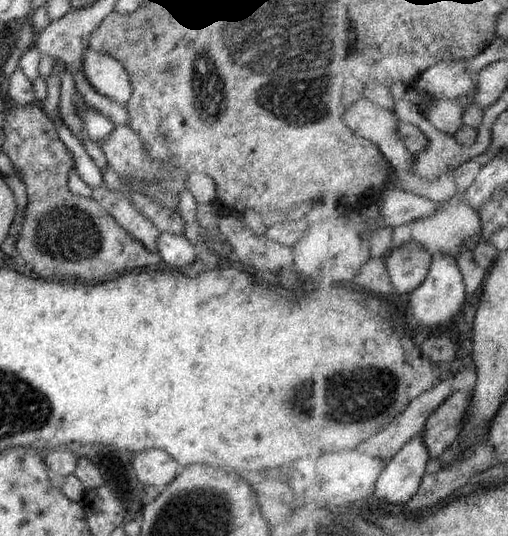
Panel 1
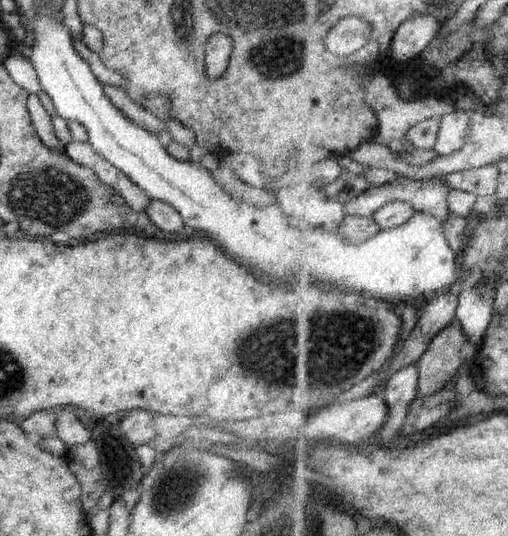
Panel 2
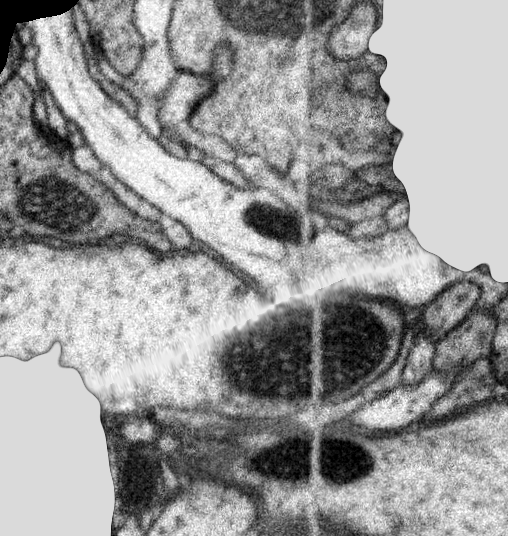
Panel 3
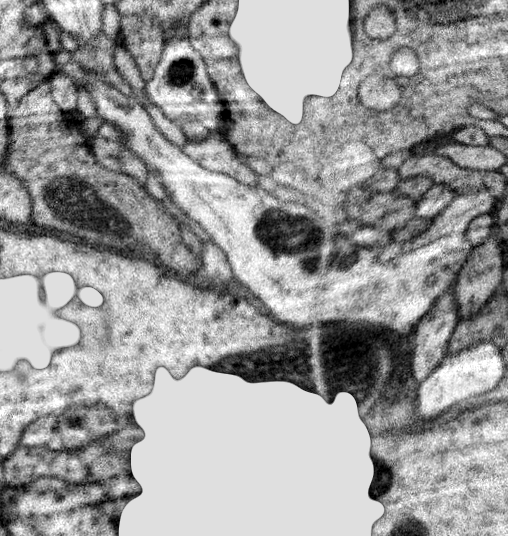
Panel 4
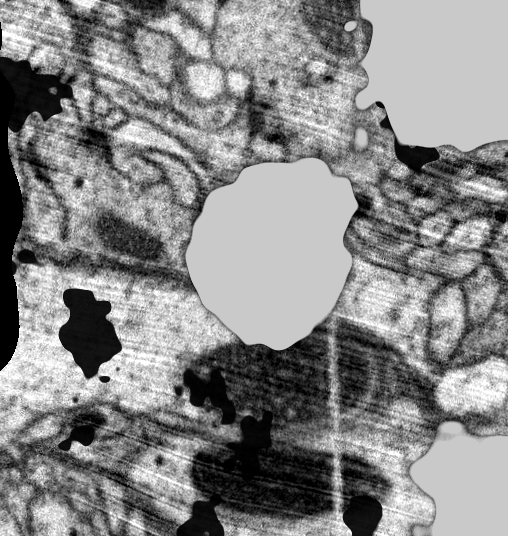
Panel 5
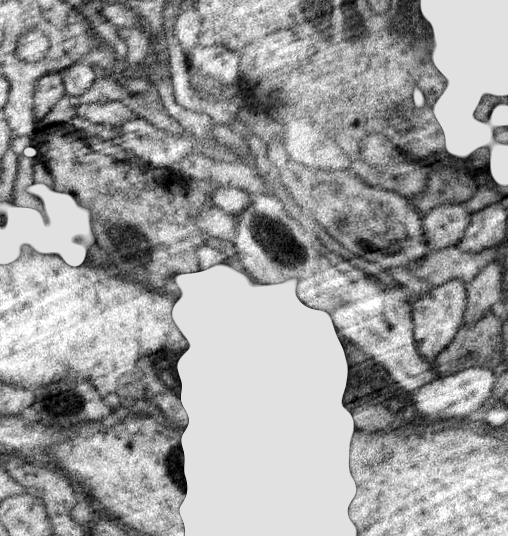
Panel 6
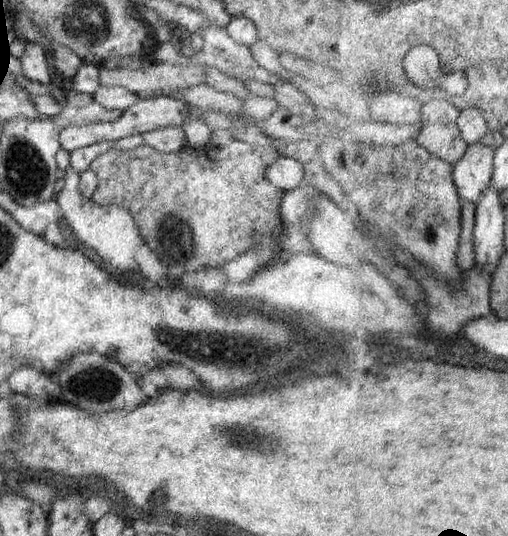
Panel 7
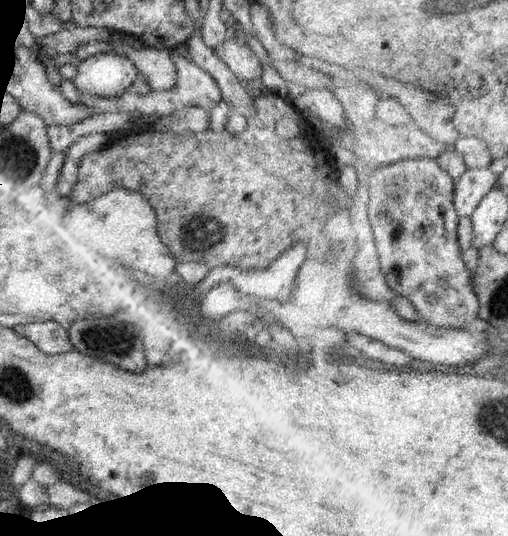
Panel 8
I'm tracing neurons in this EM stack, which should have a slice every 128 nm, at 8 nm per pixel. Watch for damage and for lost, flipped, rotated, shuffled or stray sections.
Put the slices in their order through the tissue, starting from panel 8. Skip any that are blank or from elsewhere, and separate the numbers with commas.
8, 7, 6, 5, 4, 3, 2, 1

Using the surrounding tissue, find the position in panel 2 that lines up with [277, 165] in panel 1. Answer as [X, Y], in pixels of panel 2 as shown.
[252, 118]

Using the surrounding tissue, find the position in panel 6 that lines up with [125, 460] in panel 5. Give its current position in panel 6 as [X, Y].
[99, 450]

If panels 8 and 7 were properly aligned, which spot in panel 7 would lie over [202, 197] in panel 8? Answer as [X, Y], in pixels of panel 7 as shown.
[187, 208]

